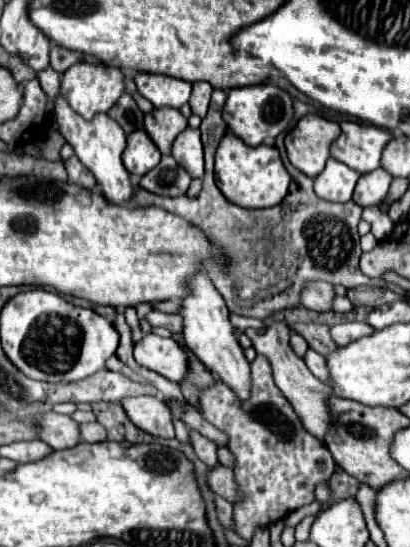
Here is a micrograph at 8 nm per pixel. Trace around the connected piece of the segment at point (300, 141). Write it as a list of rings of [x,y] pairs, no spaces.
[[[312,113],[304,115],[284,139],[290,163],[308,177],[316,177],[330,157],[330,143],[338,135],[338,123]]]

